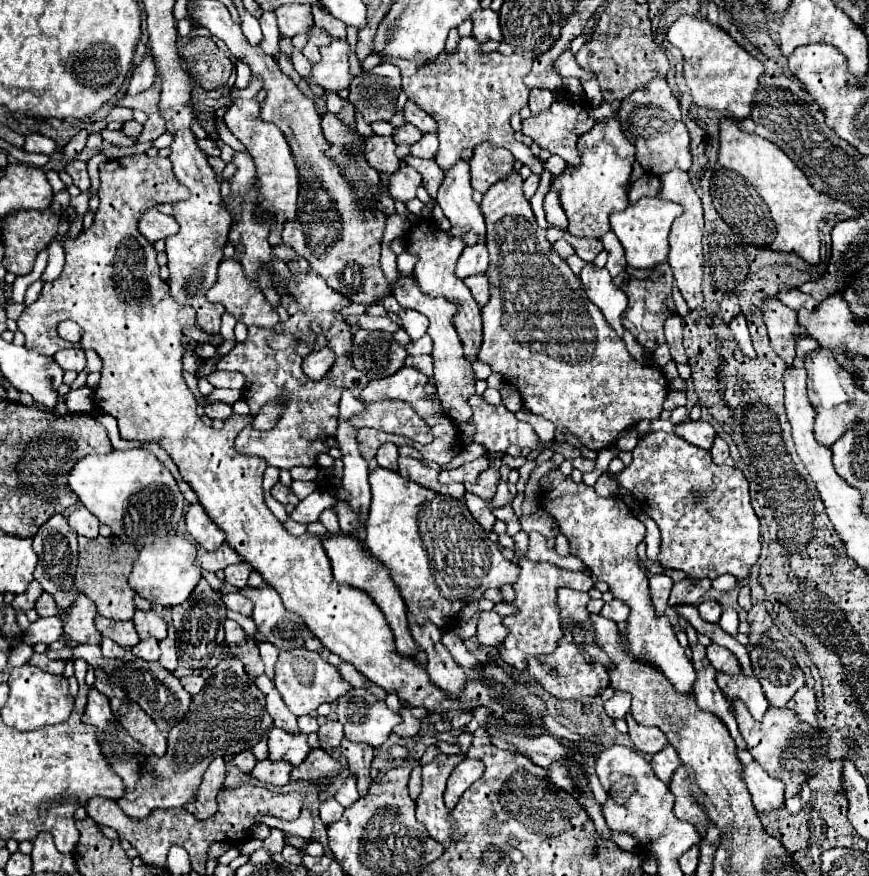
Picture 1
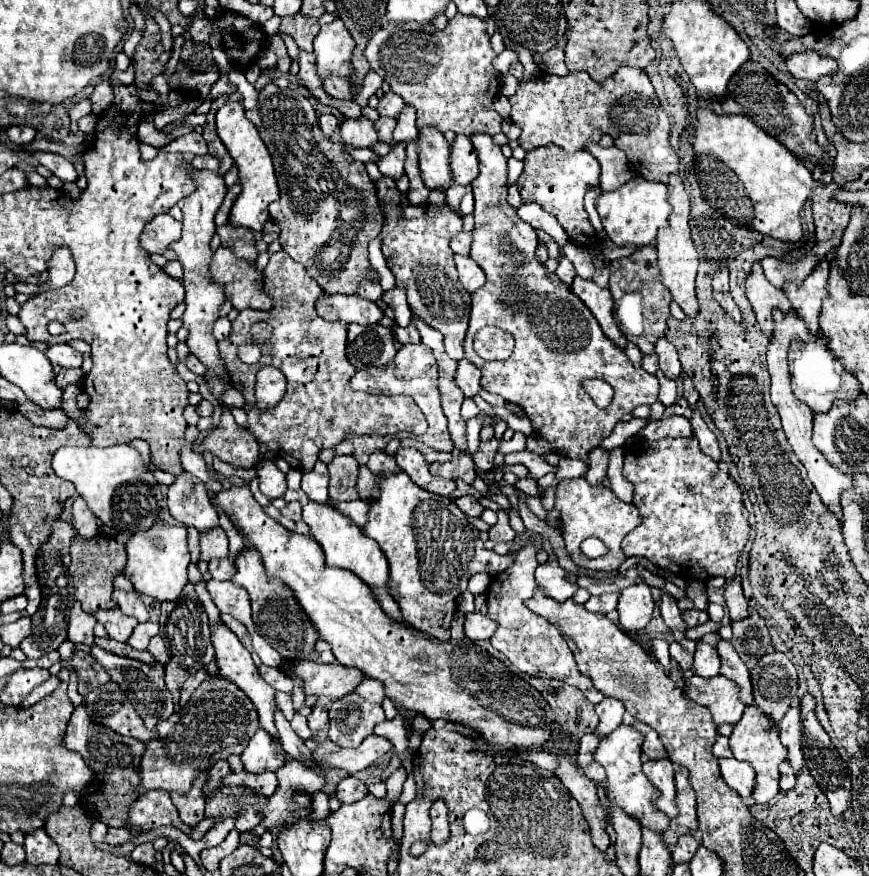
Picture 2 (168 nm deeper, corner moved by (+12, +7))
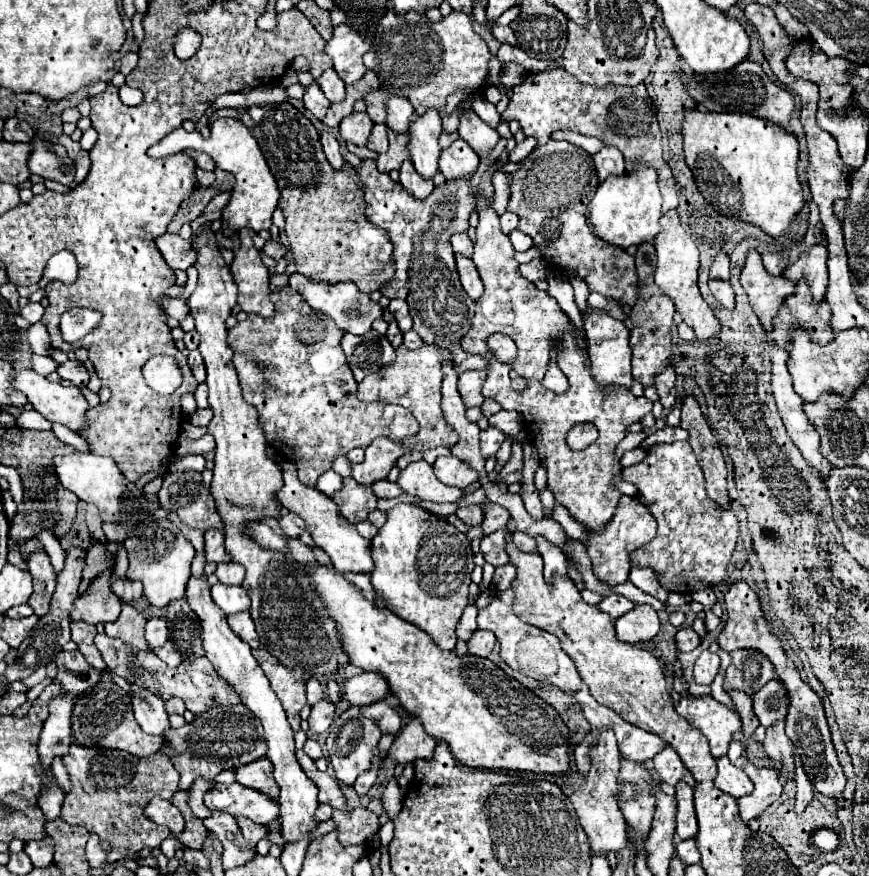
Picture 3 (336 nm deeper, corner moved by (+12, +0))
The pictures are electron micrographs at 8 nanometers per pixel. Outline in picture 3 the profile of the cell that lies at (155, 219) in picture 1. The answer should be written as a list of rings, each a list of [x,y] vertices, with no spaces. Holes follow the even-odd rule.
[[[166,232],[166,234],[158,236],[156,238],[156,246],[158,246],[158,250],[162,252],[166,264],[172,270],[176,270],[176,268],[186,270],[196,260],[196,254],[192,250],[192,244],[188,240],[184,240],[184,238],[180,238],[178,234]]]

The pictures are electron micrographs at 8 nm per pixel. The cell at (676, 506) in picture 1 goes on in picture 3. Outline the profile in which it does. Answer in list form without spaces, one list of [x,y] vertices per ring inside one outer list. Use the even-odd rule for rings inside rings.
[[[686,440],[654,444],[648,452],[634,448],[622,456],[620,464],[622,480],[632,482],[638,488],[644,506],[658,522],[654,540],[634,550],[630,554],[630,564],[652,568],[668,592],[690,594],[698,588],[720,584],[726,576],[736,540],[740,536],[738,518],[730,508],[720,508],[708,498],[702,468],[690,444]]]

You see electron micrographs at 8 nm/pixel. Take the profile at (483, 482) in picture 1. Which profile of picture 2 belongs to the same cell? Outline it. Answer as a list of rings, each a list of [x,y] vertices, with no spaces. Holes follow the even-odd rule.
[[[492,437],[490,441],[480,441],[478,451],[472,455],[472,457],[474,457],[474,463],[476,463],[482,471],[490,471],[492,465],[494,465],[492,459],[494,459],[498,447],[500,447],[500,441],[498,441],[496,437]]]

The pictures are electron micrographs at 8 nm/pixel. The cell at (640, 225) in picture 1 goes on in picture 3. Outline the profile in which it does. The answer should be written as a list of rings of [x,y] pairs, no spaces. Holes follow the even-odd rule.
[[[638,166],[636,172],[624,174],[624,176],[610,176],[606,178],[594,198],[588,204],[588,218],[590,218],[590,230],[600,236],[604,242],[628,248],[628,246],[640,246],[644,242],[652,242],[656,234],[662,230],[658,220],[662,216],[660,210],[662,196],[658,190],[656,170],[650,166]]]

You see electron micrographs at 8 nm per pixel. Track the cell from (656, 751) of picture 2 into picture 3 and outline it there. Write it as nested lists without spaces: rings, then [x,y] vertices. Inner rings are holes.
[[[666,746],[662,752],[658,752],[654,756],[654,768],[656,768],[660,780],[670,786],[676,786],[680,780],[686,780],[690,786],[694,786],[692,774],[686,770],[680,756],[670,746]]]

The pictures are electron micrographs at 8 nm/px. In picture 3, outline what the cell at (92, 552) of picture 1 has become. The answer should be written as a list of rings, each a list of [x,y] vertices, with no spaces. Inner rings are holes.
[[[112,566],[90,580],[88,590],[74,600],[74,608],[70,612],[72,620],[84,620],[88,624],[106,624],[120,616],[122,602],[110,592],[110,578]]]

